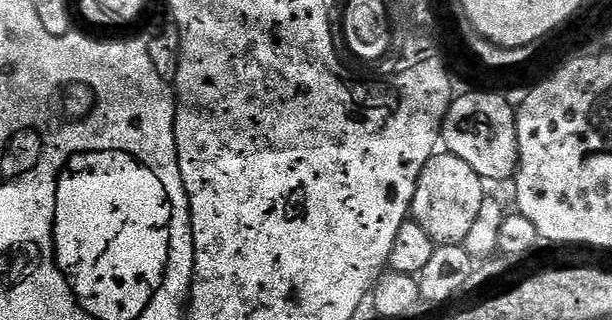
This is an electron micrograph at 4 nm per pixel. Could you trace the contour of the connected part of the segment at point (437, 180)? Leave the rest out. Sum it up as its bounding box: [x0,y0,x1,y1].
[410,152,486,244]

